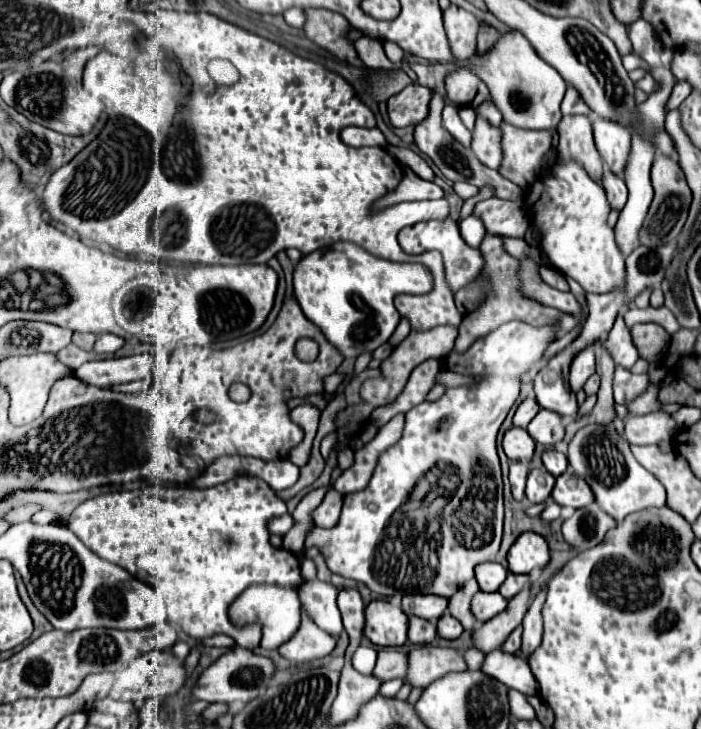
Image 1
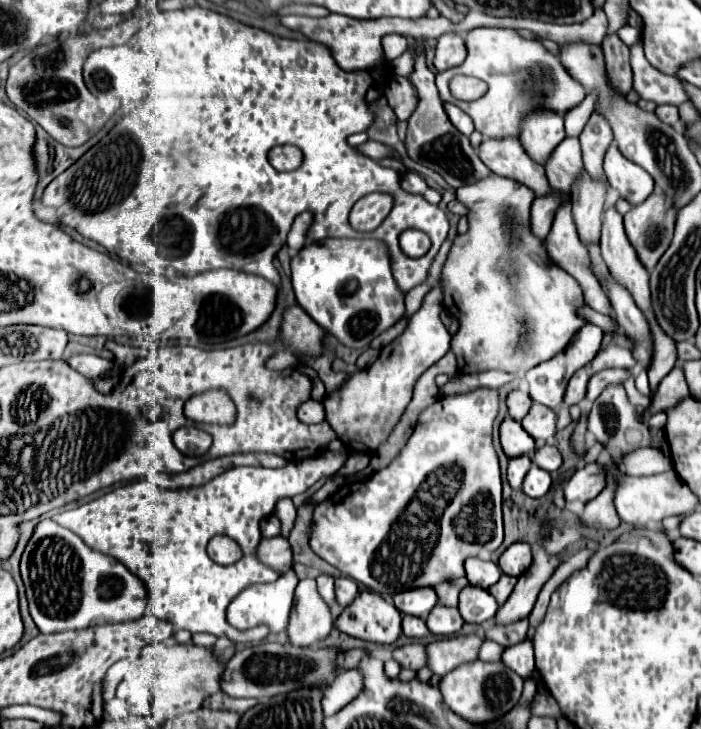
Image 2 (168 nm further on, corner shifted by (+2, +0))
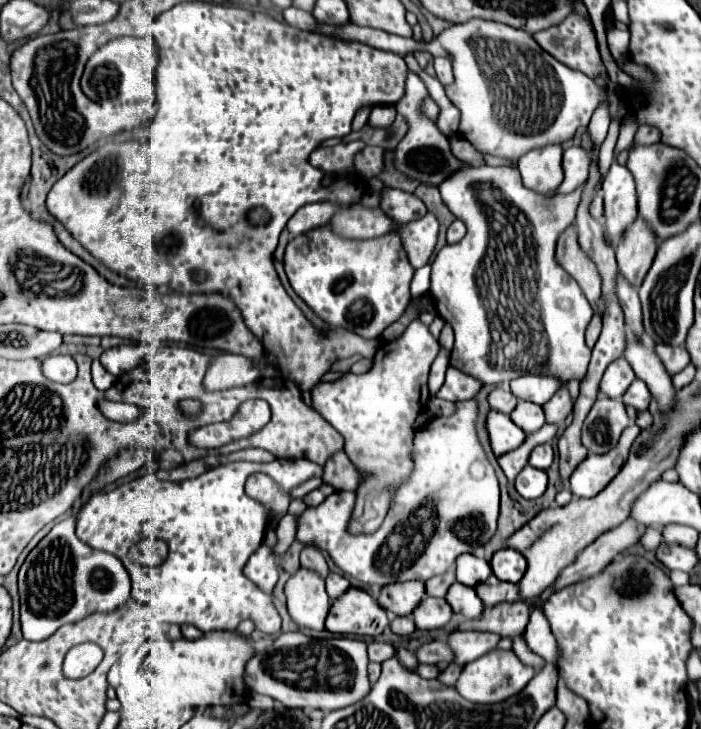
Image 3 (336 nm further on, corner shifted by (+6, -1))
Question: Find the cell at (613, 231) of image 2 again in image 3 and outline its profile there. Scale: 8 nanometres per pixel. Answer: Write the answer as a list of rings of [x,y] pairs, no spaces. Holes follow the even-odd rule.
[[[618,274],[618,286],[616,286],[616,292],[618,292],[618,298],[620,298],[620,304],[622,304],[622,310],[624,310],[624,318],[626,318],[626,326],[628,326],[628,332],[642,340],[642,306],[640,306],[640,300],[638,300],[638,290],[632,288],[620,274]]]

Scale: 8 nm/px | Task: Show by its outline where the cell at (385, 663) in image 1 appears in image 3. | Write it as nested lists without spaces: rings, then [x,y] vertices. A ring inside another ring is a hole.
[[[434,640],[430,644],[424,644],[422,648],[416,650],[416,656],[418,656],[420,664],[438,664],[442,660],[452,662],[452,658],[454,658],[454,654],[452,654],[452,650],[450,650],[446,640],[444,642],[442,640]]]

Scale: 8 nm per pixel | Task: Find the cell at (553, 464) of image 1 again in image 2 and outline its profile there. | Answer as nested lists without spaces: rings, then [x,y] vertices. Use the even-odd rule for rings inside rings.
[[[544,445],[542,449],[538,449],[536,451],[536,455],[534,455],[534,463],[538,465],[538,467],[542,467],[544,471],[558,471],[560,469],[560,465],[562,465],[562,455],[560,455],[560,451],[554,447],[554,445]]]

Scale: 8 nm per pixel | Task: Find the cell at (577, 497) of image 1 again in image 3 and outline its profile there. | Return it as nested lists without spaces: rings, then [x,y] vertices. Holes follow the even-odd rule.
[[[628,426],[622,432],[622,438],[616,444],[616,448],[612,448],[606,454],[588,454],[570,476],[572,494],[592,498],[598,492],[602,492],[628,460],[628,450],[638,434],[640,434],[638,426]]]

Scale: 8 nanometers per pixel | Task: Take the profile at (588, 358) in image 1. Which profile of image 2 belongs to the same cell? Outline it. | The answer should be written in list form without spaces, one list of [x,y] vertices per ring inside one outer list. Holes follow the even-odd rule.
[[[584,365],[582,369],[578,369],[570,383],[568,383],[568,389],[566,389],[566,395],[564,395],[564,403],[570,407],[574,403],[580,403],[586,395],[586,383],[590,379],[590,371],[588,371],[588,365]]]

